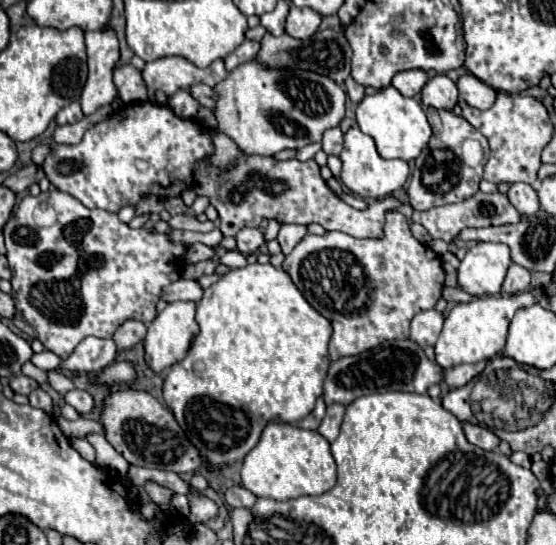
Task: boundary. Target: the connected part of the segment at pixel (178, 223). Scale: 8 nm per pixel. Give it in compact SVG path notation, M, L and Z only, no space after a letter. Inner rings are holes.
M173 215L171 219L169 219L169 225L173 227L173 229L185 229L185 231L197 231L197 233L207 233L207 231L213 231L215 229L215 225L213 225L213 221L197 221L197 217L193 217L193 215Z

